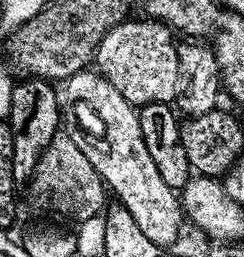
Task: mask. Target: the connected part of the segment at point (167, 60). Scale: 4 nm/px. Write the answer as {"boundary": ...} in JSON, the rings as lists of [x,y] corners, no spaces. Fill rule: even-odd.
{"boundary":[[[129,17],[123,23],[114,25],[96,50],[95,70],[103,75],[126,101],[139,109],[148,103],[171,104],[176,98],[180,62],[176,52],[177,44],[172,43],[174,32],[171,27],[151,17]]]}

